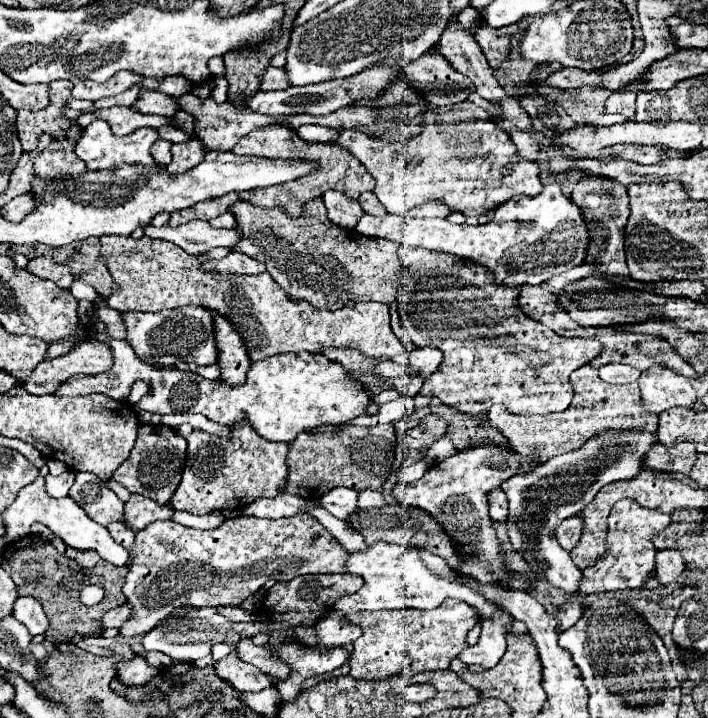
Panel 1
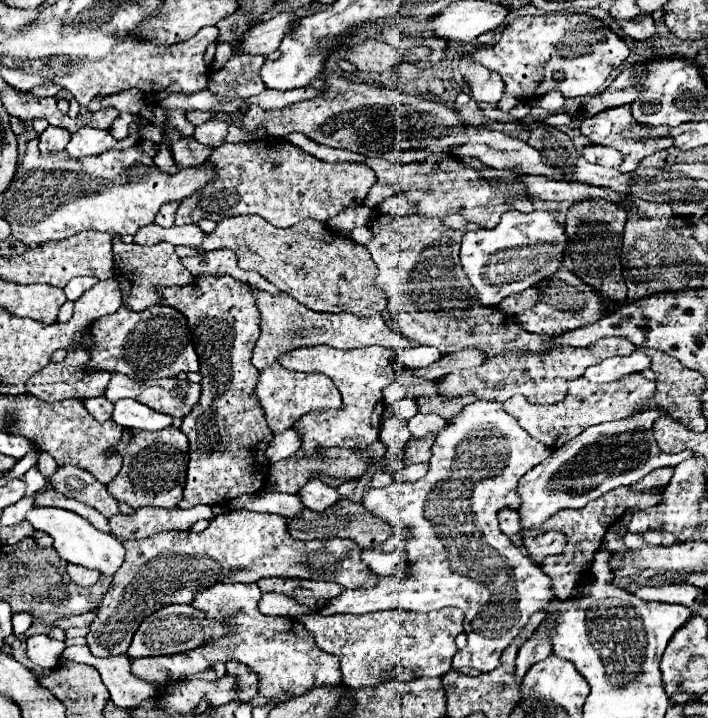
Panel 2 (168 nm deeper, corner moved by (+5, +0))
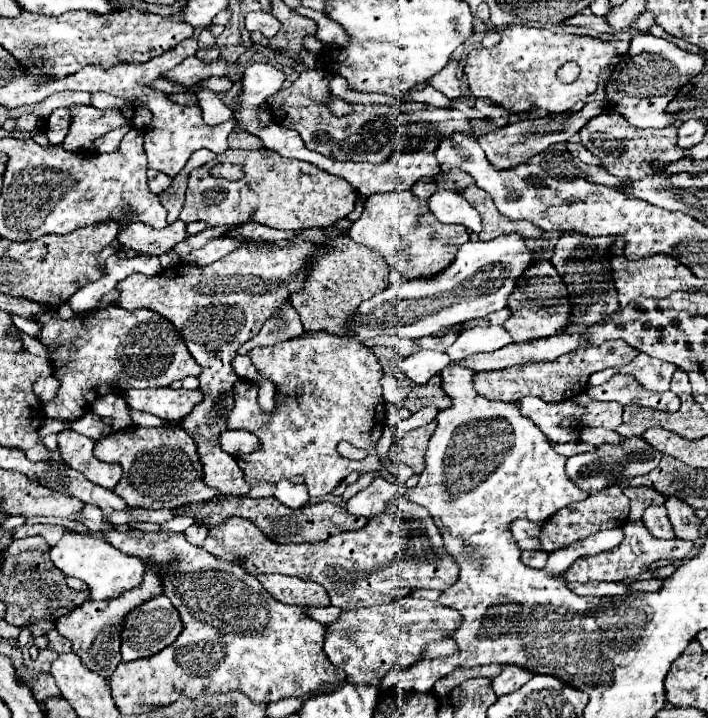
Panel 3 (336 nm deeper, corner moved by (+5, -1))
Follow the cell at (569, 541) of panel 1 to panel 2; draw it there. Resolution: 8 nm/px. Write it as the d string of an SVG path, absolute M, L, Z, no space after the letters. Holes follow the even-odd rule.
M548 530L542 536L536 538L524 538L522 540L524 546L528 548L528 554L536 560L536 564L540 564L546 556L550 554L560 554L564 550L566 544L566 536L562 532L556 530Z

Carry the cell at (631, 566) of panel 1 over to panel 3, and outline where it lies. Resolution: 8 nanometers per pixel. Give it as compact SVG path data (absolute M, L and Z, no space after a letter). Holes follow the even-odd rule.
M506 665L506 667L502 667L500 675L492 679L492 689L498 697L502 697L502 695L508 695L508 693L520 689L530 677L532 675L528 671L524 673L524 669L518 669L516 665Z

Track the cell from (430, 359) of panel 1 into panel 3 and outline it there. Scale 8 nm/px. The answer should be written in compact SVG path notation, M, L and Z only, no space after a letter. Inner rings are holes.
M422 349L422 351L416 351L414 355L410 355L402 361L402 371L408 377L412 377L414 383L424 385L430 381L430 377L438 375L448 365L450 365L450 357L446 353Z

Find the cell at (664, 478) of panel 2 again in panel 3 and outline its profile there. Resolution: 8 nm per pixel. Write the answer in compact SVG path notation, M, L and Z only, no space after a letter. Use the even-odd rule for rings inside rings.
M626 487L622 493L630 499L630 521L640 521L644 509L652 503L662 505L666 501L658 491L646 487Z

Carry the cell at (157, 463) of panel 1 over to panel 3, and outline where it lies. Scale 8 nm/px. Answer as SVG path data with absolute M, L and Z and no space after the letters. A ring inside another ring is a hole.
M128 427L110 433L106 439L94 445L94 455L106 463L118 463L122 467L122 479L114 493L120 495L128 507L140 509L178 509L180 505L210 501L218 495L216 489L204 485L204 471L198 459L194 439L180 427Z

